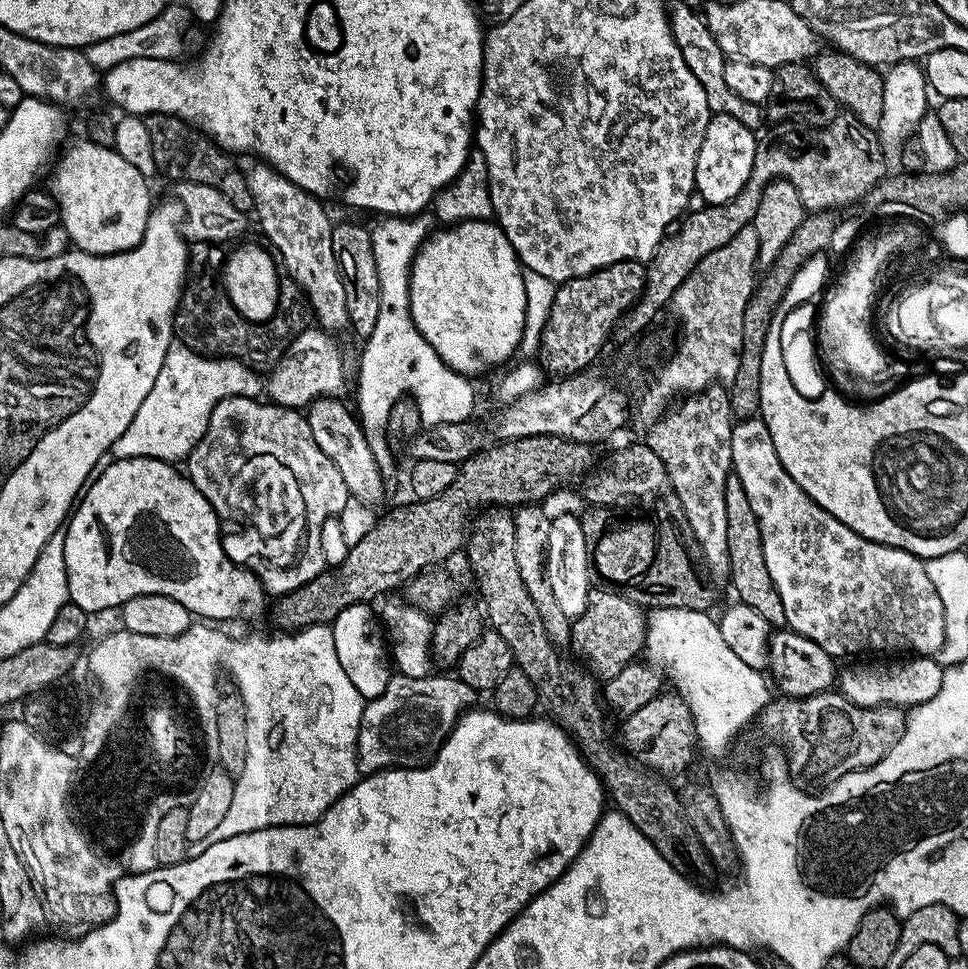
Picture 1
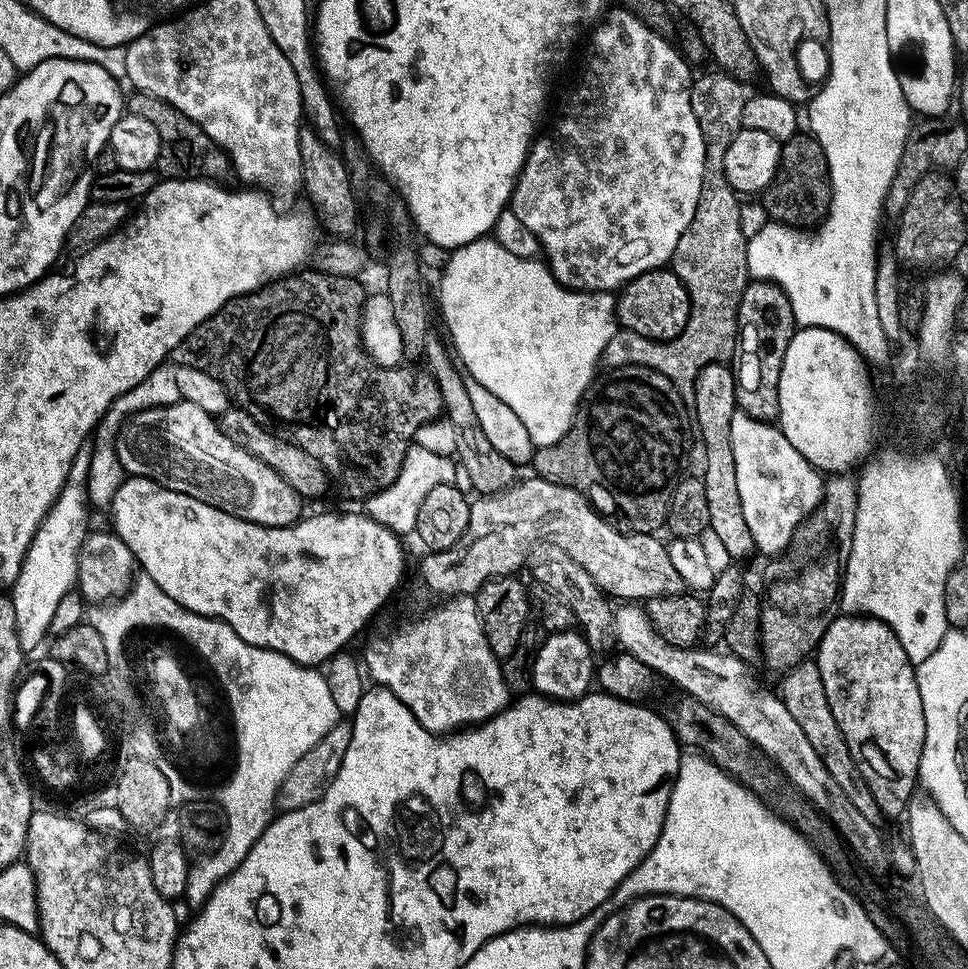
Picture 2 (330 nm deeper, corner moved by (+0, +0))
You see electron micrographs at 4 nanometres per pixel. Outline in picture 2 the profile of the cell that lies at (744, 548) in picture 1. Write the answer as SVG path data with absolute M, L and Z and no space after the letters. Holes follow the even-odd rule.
M727 363L706 366L691 385L690 408L694 413L694 424L700 427L699 447L706 454L706 474L702 477L706 486L706 502L710 506L708 526L718 534L733 561L743 562L757 551L754 537L746 526L742 514L742 501L738 496L737 471L734 464L734 447L730 440L730 422L736 407L736 373Z

